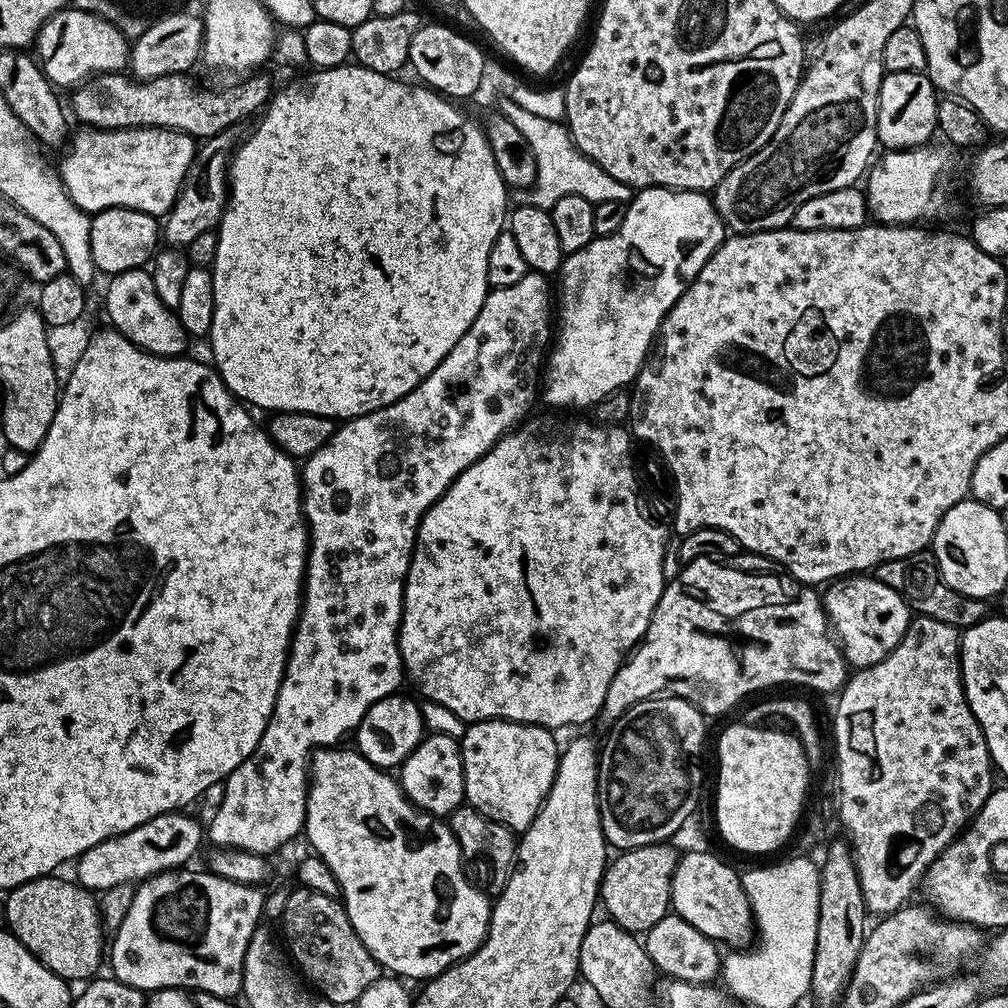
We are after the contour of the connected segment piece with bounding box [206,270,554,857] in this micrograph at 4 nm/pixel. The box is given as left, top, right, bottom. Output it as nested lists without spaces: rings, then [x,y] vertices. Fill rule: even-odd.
[[[528,271],[514,286],[493,288],[482,302],[482,310],[478,318],[462,334],[462,338],[446,354],[444,361],[410,394],[406,394],[398,402],[385,408],[374,410],[365,416],[355,416],[352,420],[343,421],[337,427],[335,434],[302,464],[302,503],[304,506],[304,523],[308,526],[308,564],[304,568],[304,590],[300,605],[300,617],[296,619],[296,626],[292,630],[292,639],[288,645],[288,660],[284,663],[284,677],[280,682],[280,689],[276,695],[276,705],[272,711],[270,722],[258,742],[258,746],[244,761],[228,775],[223,781],[224,793],[220,796],[220,805],[212,816],[212,821],[206,824],[206,836],[213,840],[217,849],[236,849],[238,851],[252,852],[254,855],[267,857],[270,852],[276,852],[283,844],[288,844],[304,830],[306,818],[306,761],[313,749],[330,748],[341,743],[343,736],[351,737],[355,733],[358,722],[382,698],[393,695],[400,683],[405,683],[406,673],[404,663],[400,657],[400,615],[404,612],[404,579],[408,577],[408,567],[412,561],[412,547],[416,541],[416,531],[430,506],[442,498],[442,494],[452,485],[454,478],[466,470],[482,454],[486,454],[499,442],[507,432],[512,431],[529,415],[528,407],[532,399],[538,396],[538,377],[542,372],[542,365],[546,360],[546,353],[550,348],[550,341],[554,336],[554,296],[548,293],[547,275],[539,272]]]

